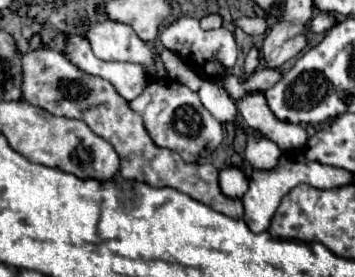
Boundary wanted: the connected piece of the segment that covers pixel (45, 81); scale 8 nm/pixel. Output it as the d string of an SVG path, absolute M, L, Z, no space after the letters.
M34 49L22 55L22 99L30 105L38 105L52 115L84 121L98 137L106 139L120 157L118 177L138 179L152 187L174 187L216 211L240 219L242 201L226 197L218 187L218 169L208 163L186 163L176 151L154 145L148 131L144 129L142 117L128 109L128 101L122 99L112 83L102 77L88 75L72 65L64 55L52 49Z

